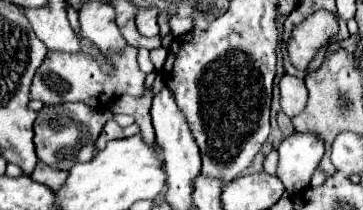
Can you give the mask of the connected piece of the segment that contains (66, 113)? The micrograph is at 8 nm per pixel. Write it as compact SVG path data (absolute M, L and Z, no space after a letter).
M86 104L44 106L34 122L34 144L38 158L58 170L70 170L78 162L88 162L94 156L94 142L106 124L106 112Z

